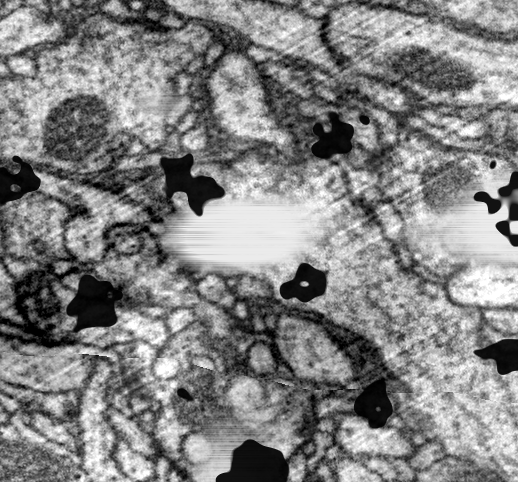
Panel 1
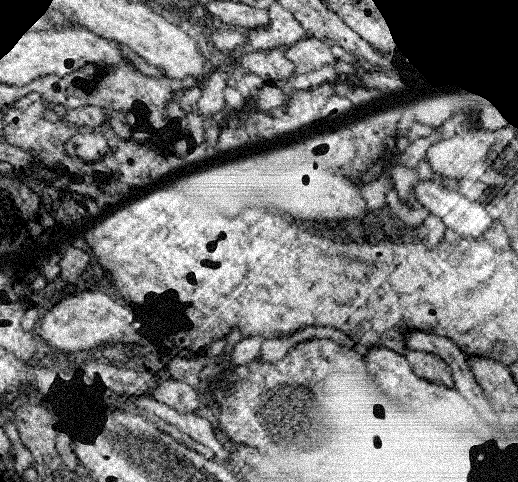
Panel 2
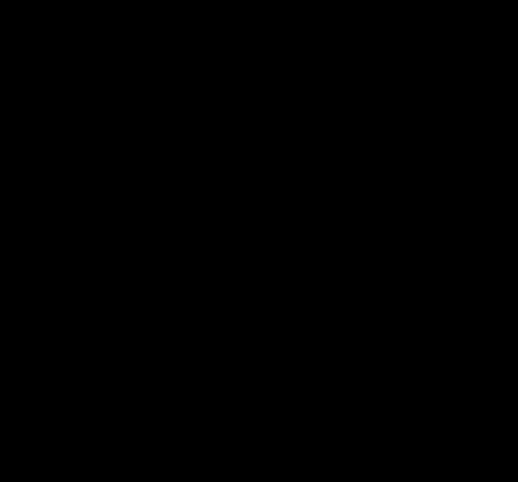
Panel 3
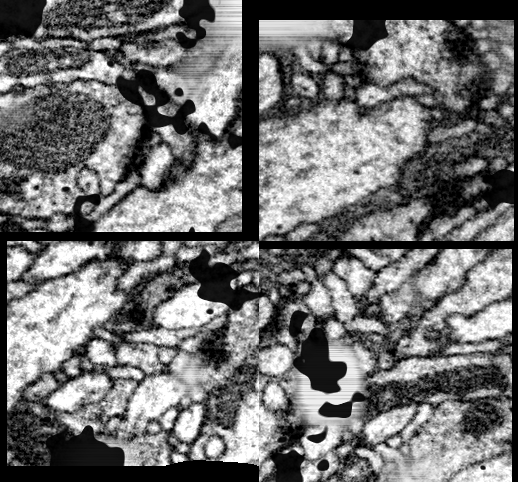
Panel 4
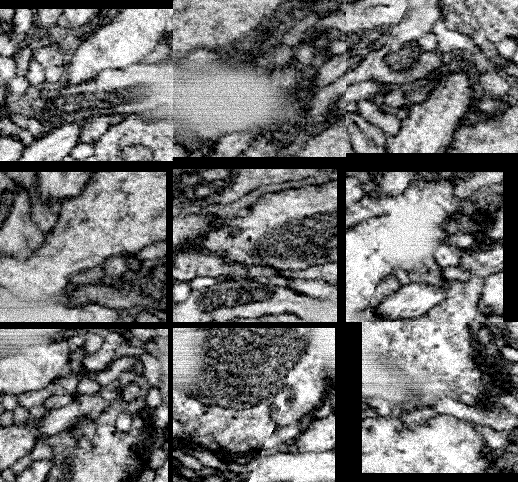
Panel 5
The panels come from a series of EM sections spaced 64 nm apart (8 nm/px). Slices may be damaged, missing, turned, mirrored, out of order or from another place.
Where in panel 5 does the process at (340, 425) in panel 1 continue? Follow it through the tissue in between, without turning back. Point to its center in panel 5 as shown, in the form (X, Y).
(414, 300)

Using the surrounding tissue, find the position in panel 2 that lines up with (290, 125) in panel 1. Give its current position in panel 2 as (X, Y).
(134, 341)

